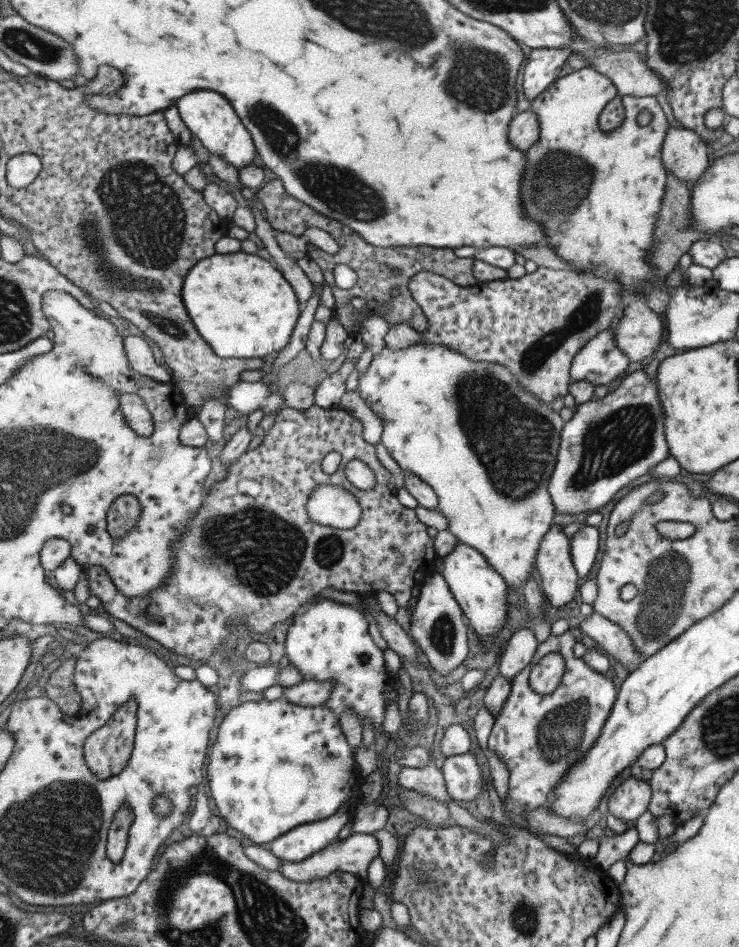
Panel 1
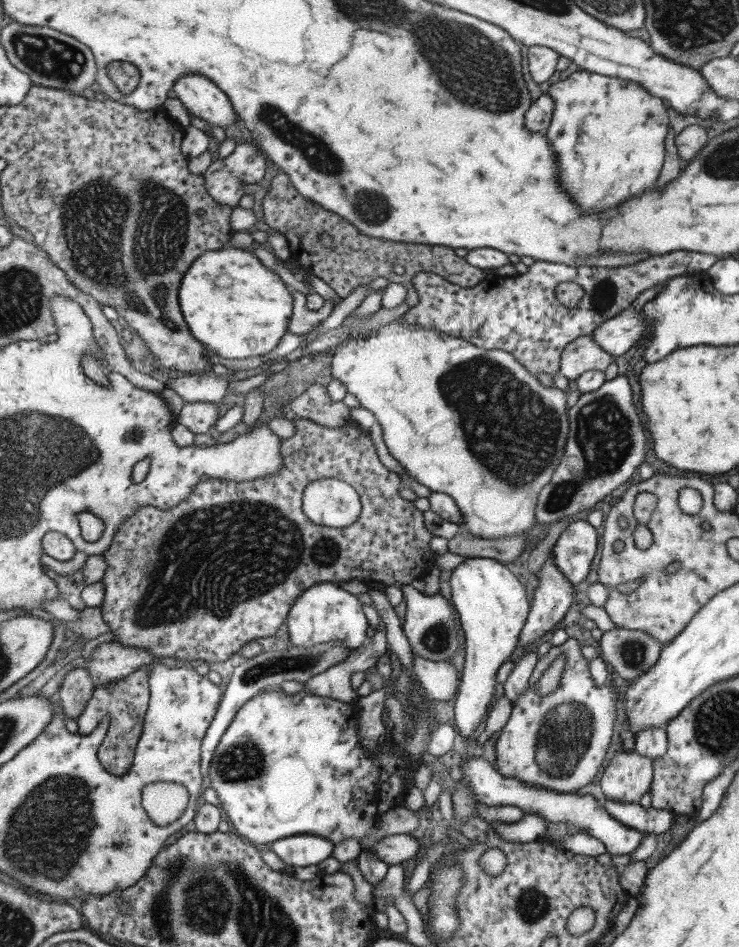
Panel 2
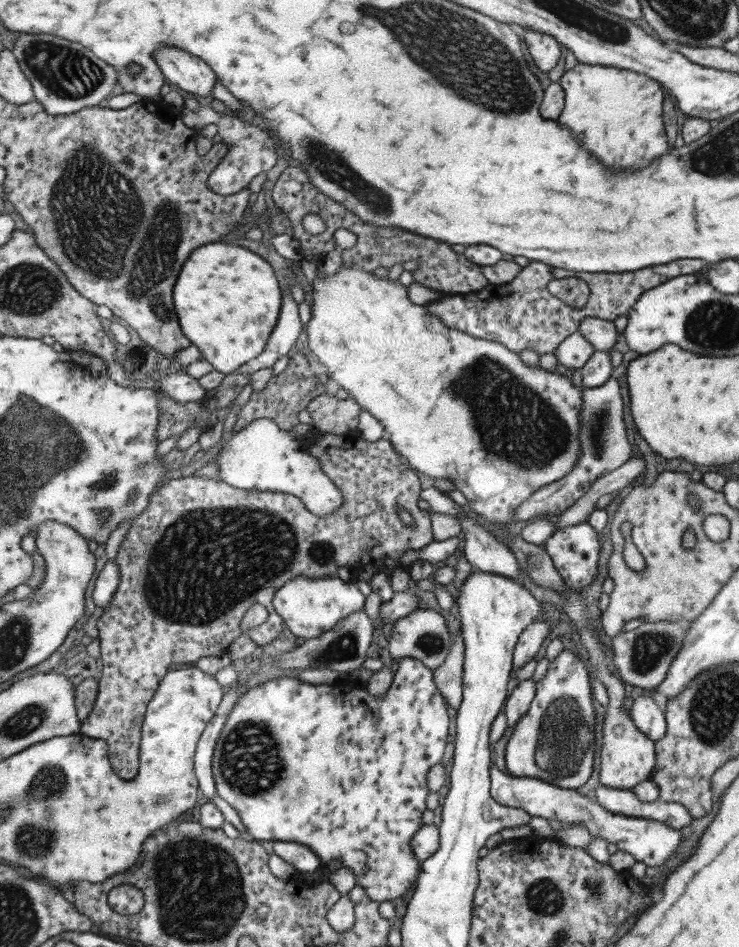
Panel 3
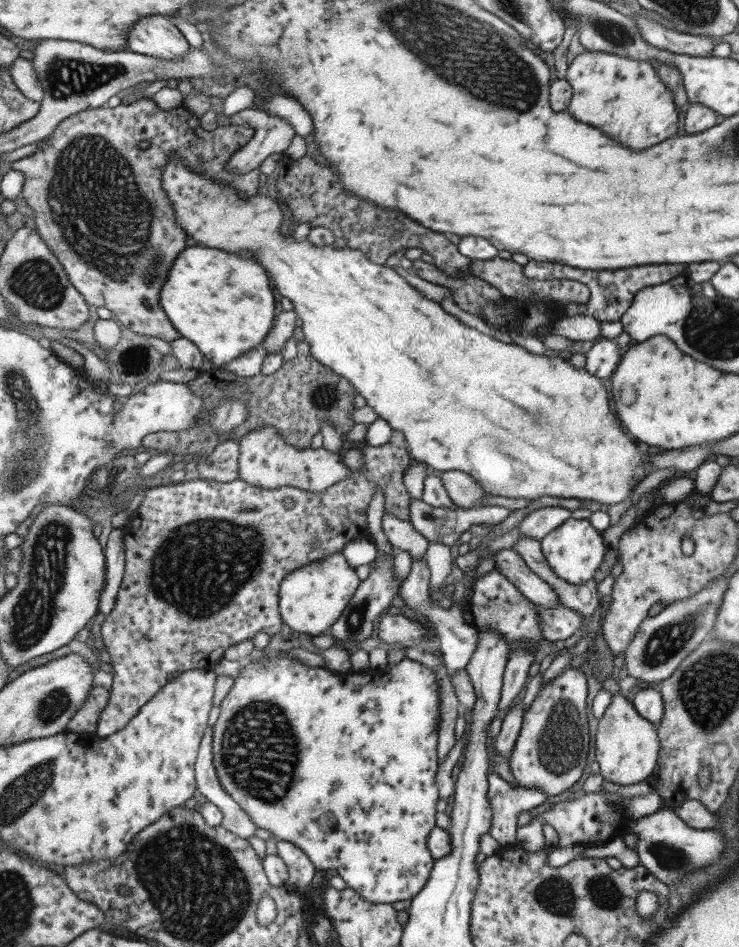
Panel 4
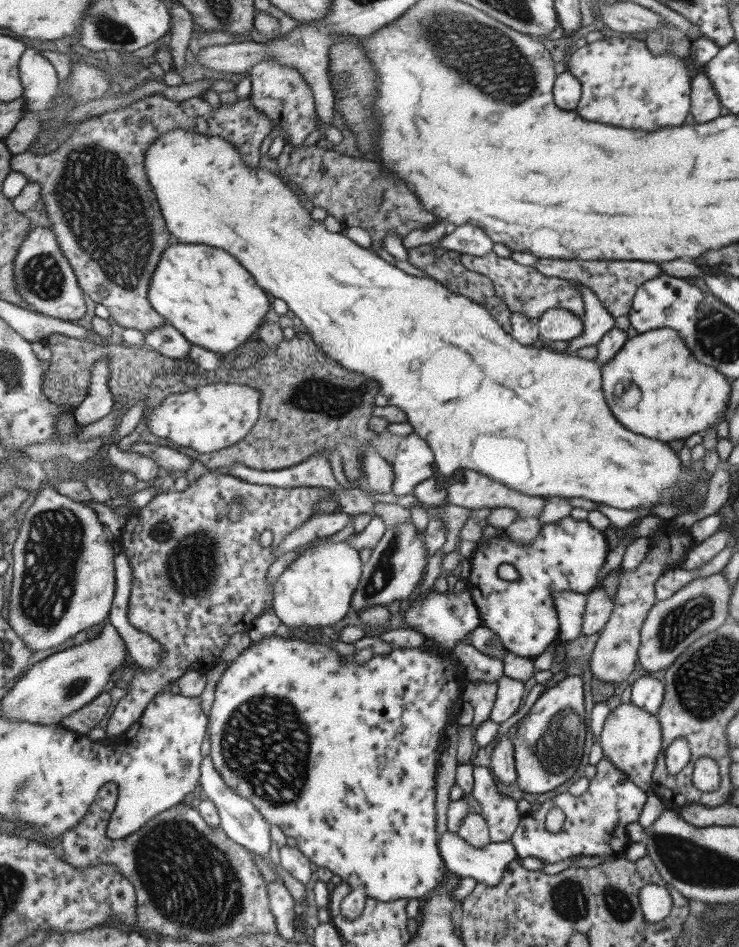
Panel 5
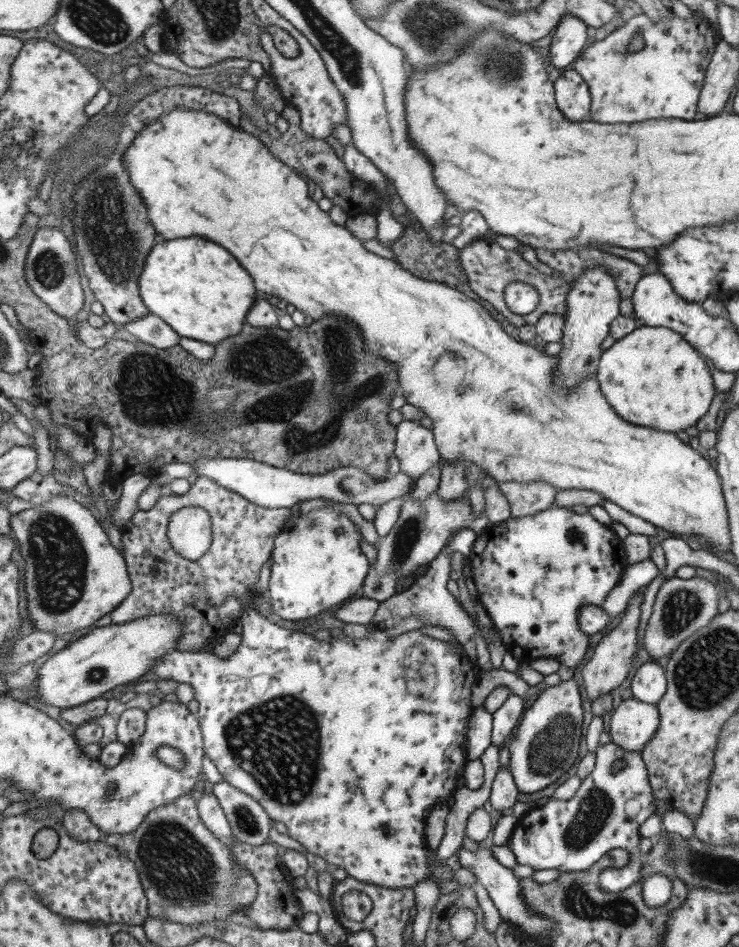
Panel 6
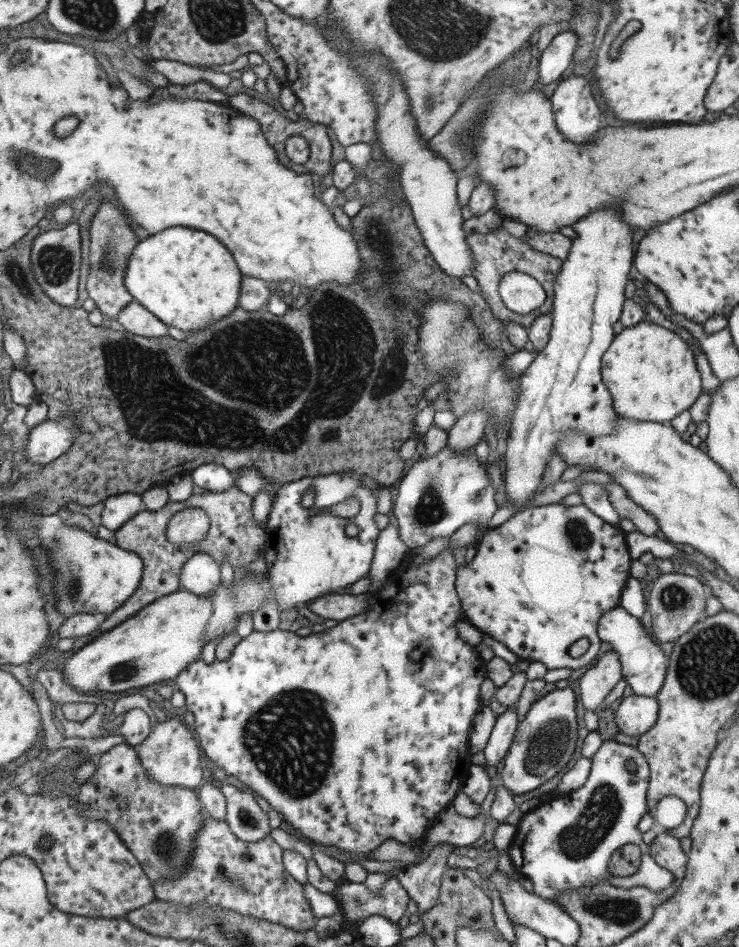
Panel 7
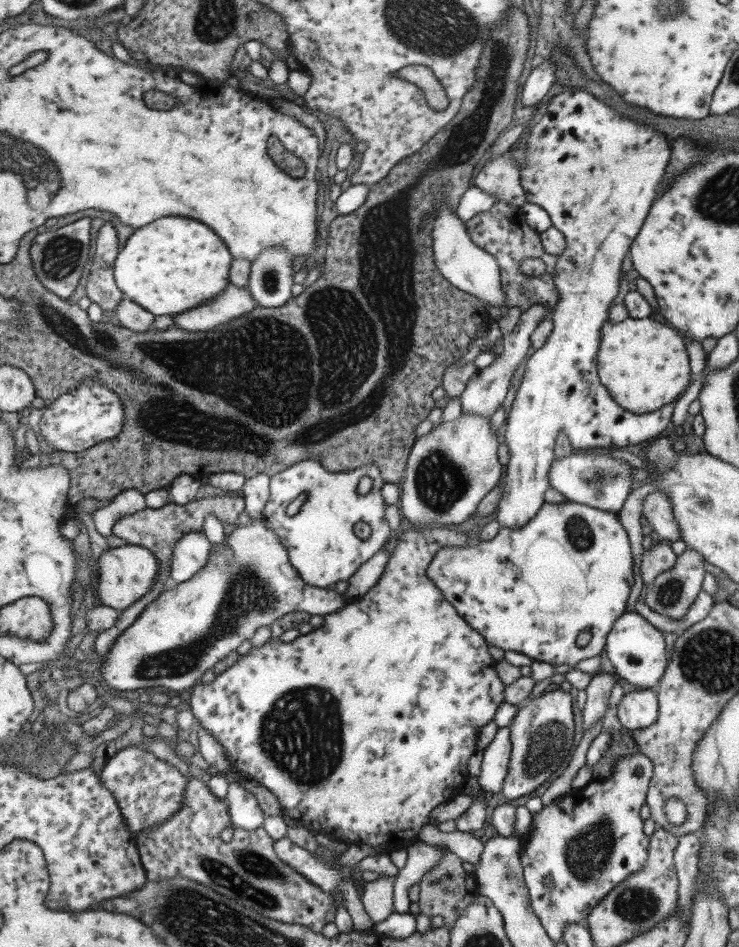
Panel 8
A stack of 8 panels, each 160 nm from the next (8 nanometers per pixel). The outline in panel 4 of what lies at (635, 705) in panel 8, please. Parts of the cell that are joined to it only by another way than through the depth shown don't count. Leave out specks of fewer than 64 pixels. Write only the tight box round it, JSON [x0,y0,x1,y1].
[594,692,659,785]

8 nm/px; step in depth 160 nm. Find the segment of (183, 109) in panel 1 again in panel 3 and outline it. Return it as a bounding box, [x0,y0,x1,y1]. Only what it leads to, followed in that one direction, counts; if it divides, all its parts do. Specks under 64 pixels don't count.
[156,47,218,98]

